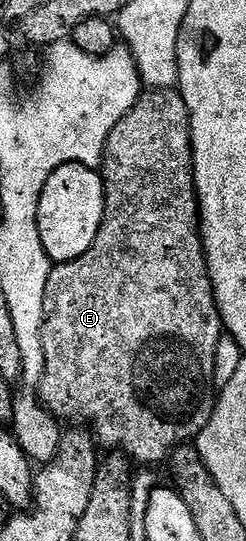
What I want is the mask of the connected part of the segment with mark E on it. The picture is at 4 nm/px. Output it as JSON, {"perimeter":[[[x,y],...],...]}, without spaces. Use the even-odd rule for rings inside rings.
{"perimeter":[[[155,89],[153,91],[143,92],[141,98],[134,104],[132,111],[128,111],[128,115],[124,115],[124,119],[120,119],[120,123],[116,123],[116,127],[112,127],[112,135],[108,135],[108,143],[104,160],[100,166],[102,174],[102,186],[106,192],[106,210],[104,211],[104,219],[100,231],[96,235],[96,239],[92,243],[92,247],[88,247],[88,251],[84,251],[84,255],[80,255],[80,259],[58,263],[51,268],[48,275],[48,283],[44,291],[44,307],[46,308],[46,318],[42,324],[42,346],[44,347],[44,371],[42,372],[42,380],[36,386],[36,392],[39,393],[41,404],[44,406],[47,413],[59,422],[72,421],[68,423],[80,423],[82,419],[86,422],[96,436],[96,441],[99,446],[106,451],[119,451],[125,453],[130,458],[131,462],[142,465],[158,465],[167,460],[170,454],[178,448],[179,445],[184,445],[193,442],[204,431],[204,427],[208,423],[208,419],[212,419],[214,414],[214,403],[216,400],[216,386],[214,383],[214,356],[216,355],[216,343],[220,343],[220,339],[224,336],[224,326],[222,324],[222,316],[218,314],[218,304],[214,298],[214,288],[212,287],[212,279],[208,271],[208,263],[206,262],[206,252],[202,246],[202,222],[198,211],[198,192],[194,189],[194,148],[190,142],[190,112],[184,103],[181,92],[174,89]]]}

